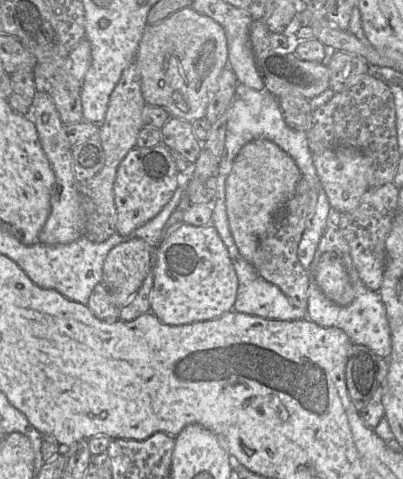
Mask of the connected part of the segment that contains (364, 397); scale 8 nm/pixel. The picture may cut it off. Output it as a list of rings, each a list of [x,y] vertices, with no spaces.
[[[353,344],[346,364],[346,386],[351,402],[360,412],[370,401],[377,388],[379,359],[370,348]]]

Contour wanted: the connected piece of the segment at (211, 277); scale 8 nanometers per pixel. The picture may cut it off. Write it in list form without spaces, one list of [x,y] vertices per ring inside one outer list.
[[[181,223],[171,234],[165,236],[155,251],[153,250],[153,276],[150,312],[165,324],[183,325],[212,320],[234,311],[238,277],[229,251],[212,224],[194,226]]]

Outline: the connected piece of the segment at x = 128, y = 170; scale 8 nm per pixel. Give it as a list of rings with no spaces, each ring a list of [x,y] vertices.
[[[162,143],[153,147],[131,149],[120,163],[114,183],[117,233],[129,235],[154,218],[171,200],[178,188],[178,173],[169,148]]]

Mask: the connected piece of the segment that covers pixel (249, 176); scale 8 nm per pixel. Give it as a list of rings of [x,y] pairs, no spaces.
[[[267,139],[250,141],[236,156],[226,181],[226,210],[235,243],[249,263],[253,262],[260,240],[276,213],[294,196],[301,178],[302,174],[294,160]]]

